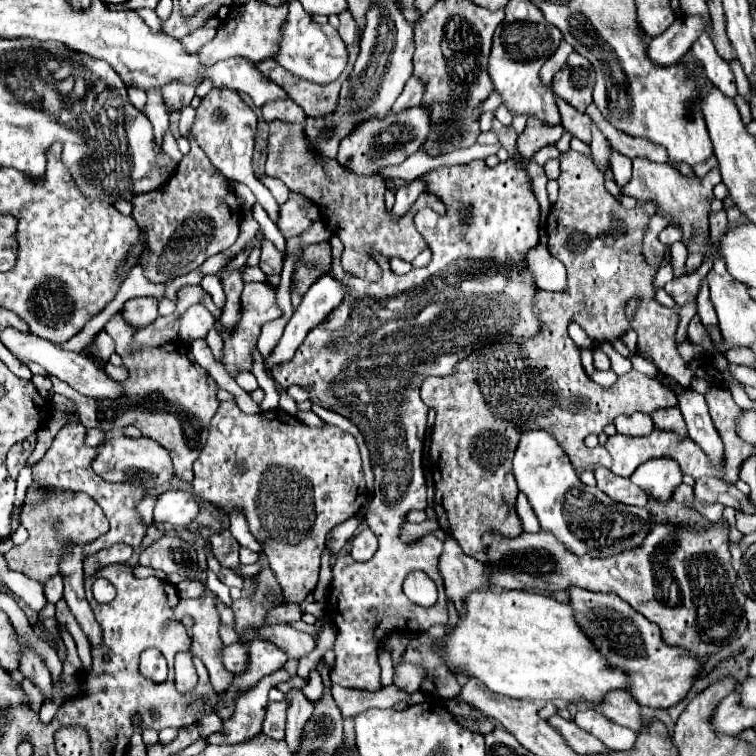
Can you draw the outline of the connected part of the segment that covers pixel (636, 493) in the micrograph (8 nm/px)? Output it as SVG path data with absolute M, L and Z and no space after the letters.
M597 466L593 474L597 480L597 488L605 492L609 498L613 498L615 502L631 504L631 506L645 506L649 502L647 494L639 486L635 486L629 478L615 476L611 470L603 466Z

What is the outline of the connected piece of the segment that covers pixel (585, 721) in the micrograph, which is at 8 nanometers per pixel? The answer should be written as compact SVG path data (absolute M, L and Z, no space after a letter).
M581 708L575 716L575 724L599 738L611 750L631 750L637 740L637 734L633 734L633 730L611 722L593 708Z

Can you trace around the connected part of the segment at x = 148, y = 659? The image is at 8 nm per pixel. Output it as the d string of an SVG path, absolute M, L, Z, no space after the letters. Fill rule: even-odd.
M155 648L145 650L141 654L141 674L155 680L155 682L163 682L168 676L168 665L163 658L163 654Z

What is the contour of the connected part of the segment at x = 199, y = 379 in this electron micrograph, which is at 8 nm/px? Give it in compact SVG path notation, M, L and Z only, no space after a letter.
M115 314L107 324L105 332L115 340L117 354L123 358L123 366L129 368L129 378L123 382L127 396L115 402L93 400L77 394L69 384L59 378L51 378L55 394L63 394L77 404L77 416L85 428L99 428L103 432L121 430L123 426L137 426L145 438L159 442L165 450L169 450L175 474L179 480L193 480L193 462L205 446L209 434L209 422L217 412L217 384L199 364L193 364L185 352L169 350L169 348L185 348L181 344L165 344L157 348L141 346L133 348L133 334L137 332L129 326L121 314Z

